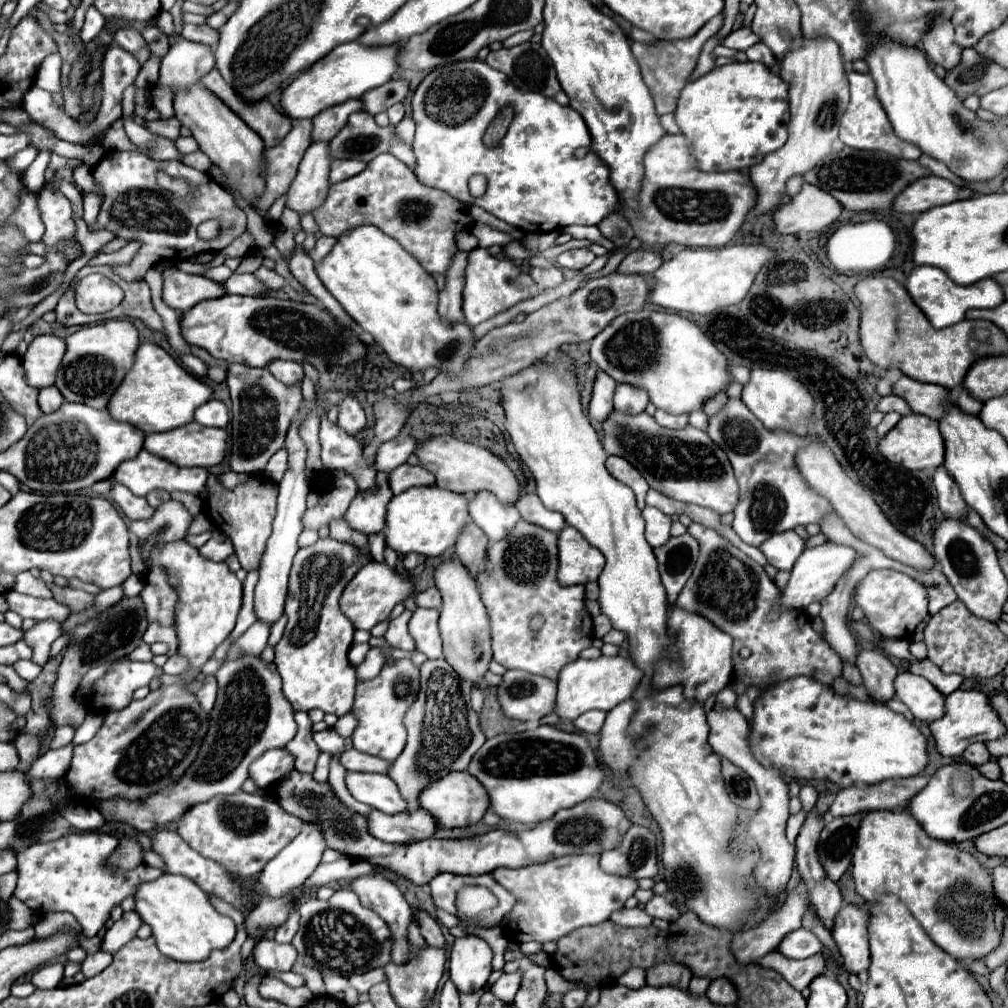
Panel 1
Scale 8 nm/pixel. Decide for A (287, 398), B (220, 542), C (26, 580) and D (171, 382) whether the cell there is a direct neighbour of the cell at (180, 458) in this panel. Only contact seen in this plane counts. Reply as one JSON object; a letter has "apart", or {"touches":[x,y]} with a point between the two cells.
{"A":{"touches":[228,443]},"B":"apart","C":"apart","D":{"touches":[171,429]}}

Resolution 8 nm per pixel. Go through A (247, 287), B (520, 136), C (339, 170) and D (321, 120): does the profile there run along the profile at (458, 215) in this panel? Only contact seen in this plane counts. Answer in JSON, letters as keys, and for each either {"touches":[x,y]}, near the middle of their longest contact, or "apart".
{"A":"apart","B":{"touches":[438,189]},"C":{"touches":[351,176]},"D":"apart"}

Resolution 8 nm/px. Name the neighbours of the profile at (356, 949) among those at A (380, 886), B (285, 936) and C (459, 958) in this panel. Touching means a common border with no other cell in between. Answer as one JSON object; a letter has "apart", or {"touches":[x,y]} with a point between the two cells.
{"A":{"touches":[379,916]},"B":{"touches":[298,925]},"C":"apart"}

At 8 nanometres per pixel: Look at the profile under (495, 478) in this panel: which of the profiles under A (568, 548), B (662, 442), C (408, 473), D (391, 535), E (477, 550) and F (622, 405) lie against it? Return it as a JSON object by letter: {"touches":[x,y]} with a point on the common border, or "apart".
{"A":"apart","B":"apart","C":{"touches":[429,472]},"D":{"touches":[448,490]},"E":"apart","F":"apart"}

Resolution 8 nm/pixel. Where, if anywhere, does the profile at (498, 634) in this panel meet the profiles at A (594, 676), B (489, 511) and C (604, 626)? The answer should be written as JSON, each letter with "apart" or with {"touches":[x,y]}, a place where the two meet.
{"A":{"touches":[563,667]},"B":{"touches":[508,534]},"C":{"touches":[592,627]}}

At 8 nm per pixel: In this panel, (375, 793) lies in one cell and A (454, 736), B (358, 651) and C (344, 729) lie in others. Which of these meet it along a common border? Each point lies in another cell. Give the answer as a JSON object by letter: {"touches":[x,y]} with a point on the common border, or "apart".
{"A":{"touches":[398,789]},"B":"apart","C":"apart"}

